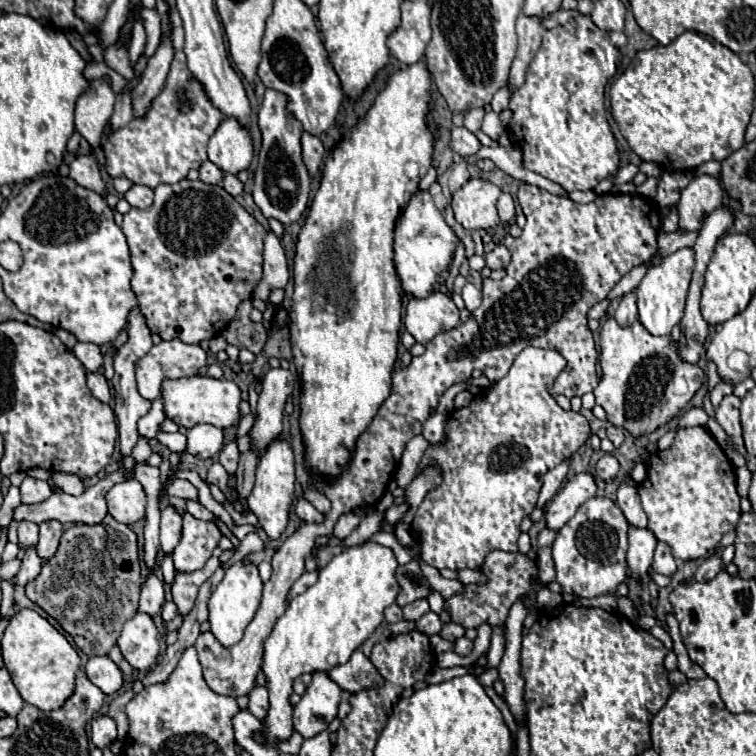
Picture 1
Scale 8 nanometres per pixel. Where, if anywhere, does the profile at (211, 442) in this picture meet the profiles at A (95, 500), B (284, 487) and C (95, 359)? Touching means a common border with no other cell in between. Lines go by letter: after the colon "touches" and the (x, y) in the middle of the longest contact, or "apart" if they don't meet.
A: apart
B: apart
C: apart

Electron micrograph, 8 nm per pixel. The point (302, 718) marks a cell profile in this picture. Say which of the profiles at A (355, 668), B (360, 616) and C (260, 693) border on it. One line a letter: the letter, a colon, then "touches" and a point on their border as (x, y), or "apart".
A: touches (336, 682)
B: touches (292, 717)
C: apart

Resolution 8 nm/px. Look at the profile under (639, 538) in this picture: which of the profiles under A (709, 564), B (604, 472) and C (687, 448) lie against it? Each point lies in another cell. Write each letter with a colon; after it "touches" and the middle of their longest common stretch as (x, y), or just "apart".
A: apart
B: apart
C: touches (652, 532)

